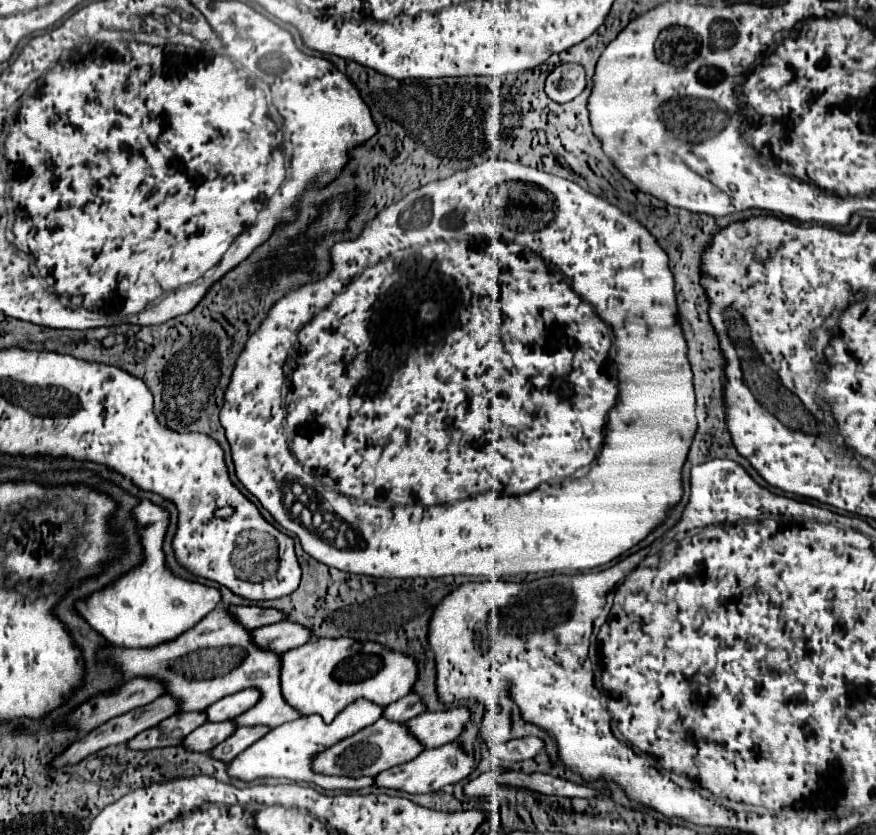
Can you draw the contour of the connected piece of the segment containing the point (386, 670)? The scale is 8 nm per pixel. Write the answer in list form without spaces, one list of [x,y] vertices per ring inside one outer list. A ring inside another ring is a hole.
[[[352,638],[310,640],[304,646],[284,652],[280,656],[280,688],[286,702],[294,706],[302,716],[320,714],[326,722],[332,722],[338,712],[342,712],[348,704],[352,704],[358,698],[366,698],[378,706],[388,706],[400,700],[402,696],[410,694],[416,678],[418,678],[416,662],[410,656],[392,652],[376,642],[356,642]]]

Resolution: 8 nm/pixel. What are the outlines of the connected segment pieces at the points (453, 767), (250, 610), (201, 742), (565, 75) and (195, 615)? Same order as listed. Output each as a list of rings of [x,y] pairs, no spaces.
[[[450,742],[450,744],[444,744],[442,748],[422,750],[414,760],[398,766],[398,768],[388,768],[386,772],[380,772],[378,778],[374,776],[374,786],[402,790],[408,794],[426,794],[426,792],[436,792],[448,784],[460,782],[474,770],[474,766],[476,766],[476,758]]]
[[[228,606],[226,608],[230,612],[230,616],[234,616],[234,620],[238,620],[238,624],[242,624],[246,630],[252,628],[260,628],[266,624],[274,624],[280,620],[286,620],[286,616],[282,612],[276,612],[274,608],[258,608],[258,606]]]
[[[206,722],[198,726],[198,730],[190,732],[190,736],[186,736],[186,742],[182,744],[186,744],[186,748],[194,748],[194,752],[208,752],[210,748],[226,740],[234,730],[236,726],[230,722],[218,722],[218,724]]]
[[[560,64],[546,78],[546,94],[554,102],[570,102],[586,86],[586,74],[580,64]]]
[[[142,500],[136,508],[132,508],[132,518],[136,520],[136,530],[140,532],[144,560],[106,588],[92,592],[84,600],[76,600],[74,608],[110,644],[124,648],[150,648],[160,642],[174,640],[202,620],[202,616],[212,612],[220,602],[220,592],[198,582],[176,578],[164,566],[162,540],[168,526],[166,510],[150,500]]]

